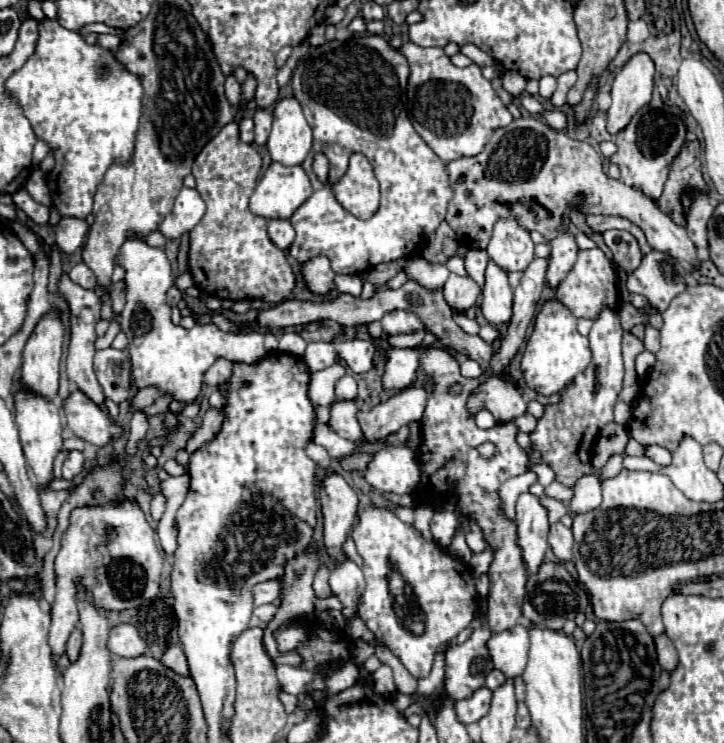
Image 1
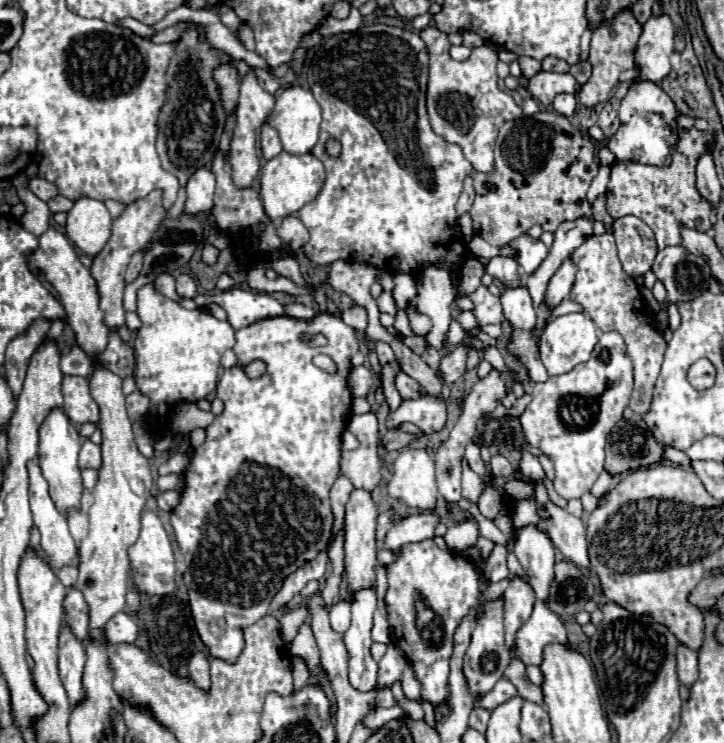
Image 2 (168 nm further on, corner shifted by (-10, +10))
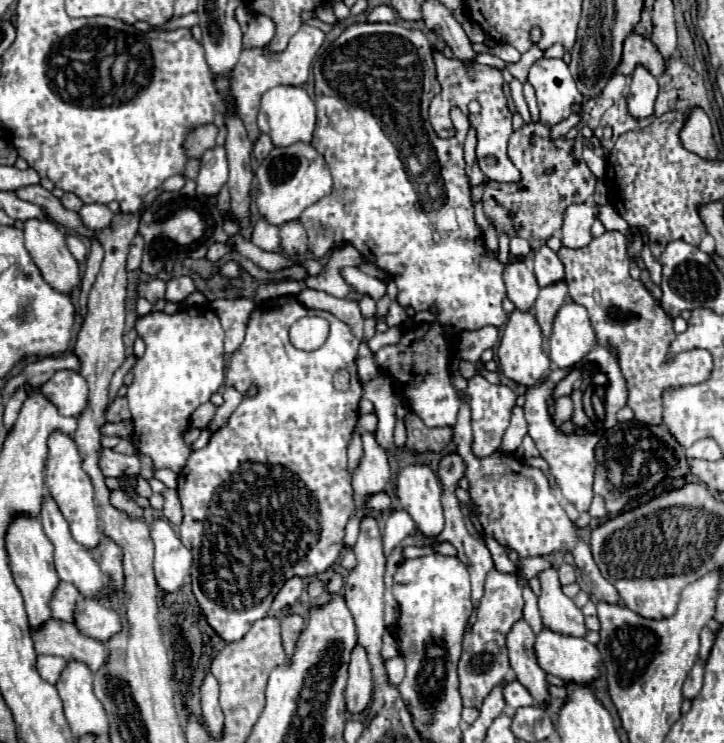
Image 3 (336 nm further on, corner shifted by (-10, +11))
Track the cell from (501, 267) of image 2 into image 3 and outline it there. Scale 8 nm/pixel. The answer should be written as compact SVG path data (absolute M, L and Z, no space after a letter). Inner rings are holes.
M520 261L508 265L508 269L504 271L504 281L508 285L508 299L516 305L516 309L530 311L540 291L534 273Z

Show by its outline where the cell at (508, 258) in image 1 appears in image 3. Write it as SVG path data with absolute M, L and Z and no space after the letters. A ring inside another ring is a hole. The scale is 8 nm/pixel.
M542 245L534 257L534 275L540 287L564 281L564 265L548 245Z

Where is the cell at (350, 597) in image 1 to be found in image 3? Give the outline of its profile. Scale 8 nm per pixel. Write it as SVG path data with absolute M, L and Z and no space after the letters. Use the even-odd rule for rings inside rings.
M360 645L352 653L348 675L346 709L354 715L360 715L372 697L372 667L368 665L368 657Z

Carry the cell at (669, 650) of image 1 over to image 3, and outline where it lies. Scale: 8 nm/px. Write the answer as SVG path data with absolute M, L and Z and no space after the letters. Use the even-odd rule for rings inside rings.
M698 659L694 663L692 671L688 673L688 677L684 681L684 687L682 687L682 695L686 699L694 699L700 693L700 689L702 689L702 675L704 675L704 661Z

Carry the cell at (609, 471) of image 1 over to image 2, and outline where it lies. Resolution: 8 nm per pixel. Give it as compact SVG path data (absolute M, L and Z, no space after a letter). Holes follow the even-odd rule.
M604 470L604 472L600 474L600 478L596 480L596 484L592 486L592 494L594 494L596 498L600 498L600 494L604 494L604 492L612 486L612 480L614 480L614 476Z

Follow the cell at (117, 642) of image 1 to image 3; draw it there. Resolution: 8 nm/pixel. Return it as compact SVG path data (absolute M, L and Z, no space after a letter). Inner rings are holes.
M80 599L74 609L74 625L86 637L108 641L120 631L120 617L98 599Z

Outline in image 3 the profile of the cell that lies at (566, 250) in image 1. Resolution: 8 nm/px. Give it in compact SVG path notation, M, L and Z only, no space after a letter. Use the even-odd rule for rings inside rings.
M564 281L550 285L550 287L544 287L538 293L538 299L534 305L534 315L536 315L536 321L542 329L544 341L548 341L548 337L552 333L552 321L554 321L558 309L562 307L566 295L568 295L568 285Z

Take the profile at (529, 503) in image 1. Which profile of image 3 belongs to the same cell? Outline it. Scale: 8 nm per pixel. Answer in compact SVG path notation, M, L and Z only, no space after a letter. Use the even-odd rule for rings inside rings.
M546 569L540 575L542 583L542 593L538 597L540 605L540 615L544 621L544 627L560 633L560 635L570 635L570 637L584 637L586 635L586 625L584 625L584 615L582 611L568 599L558 581L558 571L556 569Z

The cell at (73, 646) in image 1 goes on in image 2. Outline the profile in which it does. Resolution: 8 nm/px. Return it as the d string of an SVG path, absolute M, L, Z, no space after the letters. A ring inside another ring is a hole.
M76 588L68 590L68 596L64 600L64 622L70 624L70 630L80 642L88 636L88 604Z

